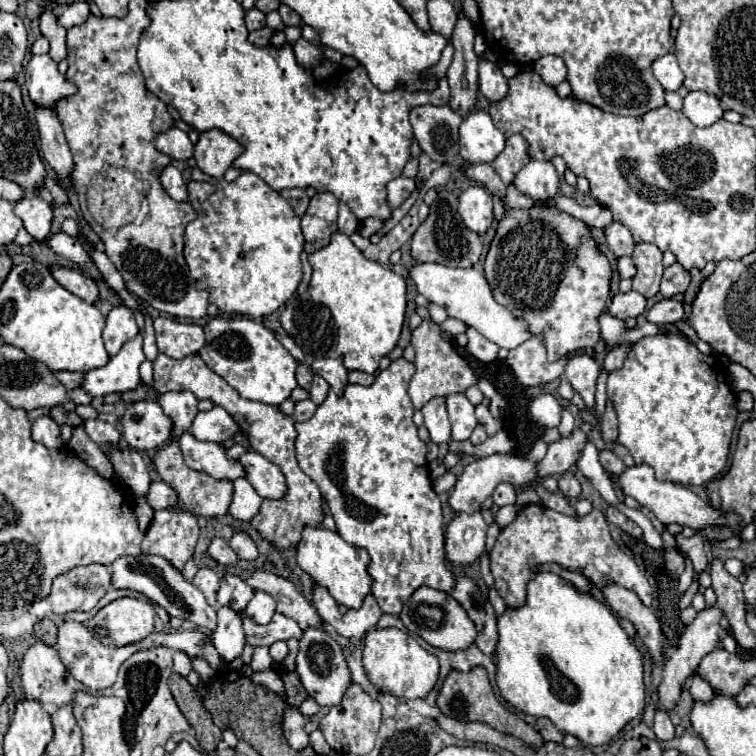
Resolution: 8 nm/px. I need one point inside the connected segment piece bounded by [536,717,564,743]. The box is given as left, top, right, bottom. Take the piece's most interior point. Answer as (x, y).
(545, 728)

